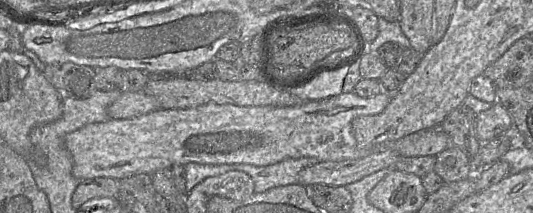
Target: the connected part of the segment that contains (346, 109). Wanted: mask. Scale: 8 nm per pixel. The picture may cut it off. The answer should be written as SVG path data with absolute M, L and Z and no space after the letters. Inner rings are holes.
M382 90L379 94L363 98L358 96L355 92L342 92L339 95L331 96L322 100L305 102L301 106L286 106L286 107L274 107L274 106L238 106L234 104L218 104L215 102L208 102L206 104L198 105L191 108L184 109L158 109L153 112L128 118L128 119L109 119L105 122L87 124L80 129L73 131L65 136L65 146L70 152L73 161L72 174L79 180L85 180L90 178L107 177L113 179L121 179L130 177L136 174L148 174L159 170L170 170L174 165L186 165L187 163L199 163L199 164L251 164L254 166L267 166L278 163L285 159L298 159L298 158L309 158L314 162L322 161L341 161L349 159L358 159L369 156L373 153L379 152L388 148L397 152L403 157L417 157L417 156L435 156L445 150L451 145L449 136L443 132L440 128L430 128L426 130L420 130L413 134L407 135L396 141L389 142L382 145L367 145L360 146L352 132L352 121L359 116L375 115L381 113L388 105L391 98L391 93Z

